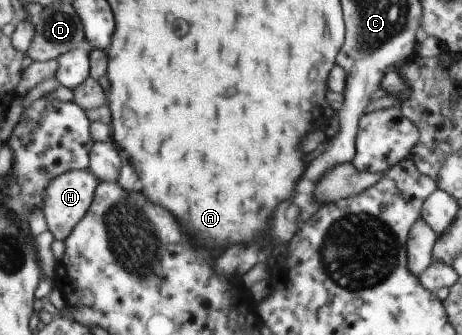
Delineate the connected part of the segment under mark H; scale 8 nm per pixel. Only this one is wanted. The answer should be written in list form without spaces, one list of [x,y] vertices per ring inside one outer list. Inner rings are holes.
[[[78,168],[72,172],[59,175],[50,185],[44,212],[54,237],[67,241],[76,230],[79,222],[87,217],[94,206],[96,194],[101,181],[89,168]]]

